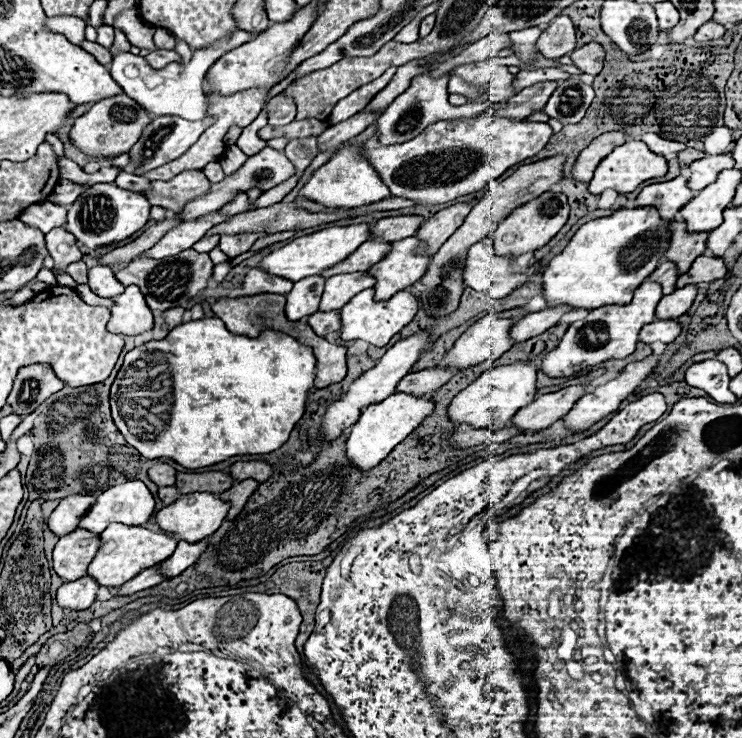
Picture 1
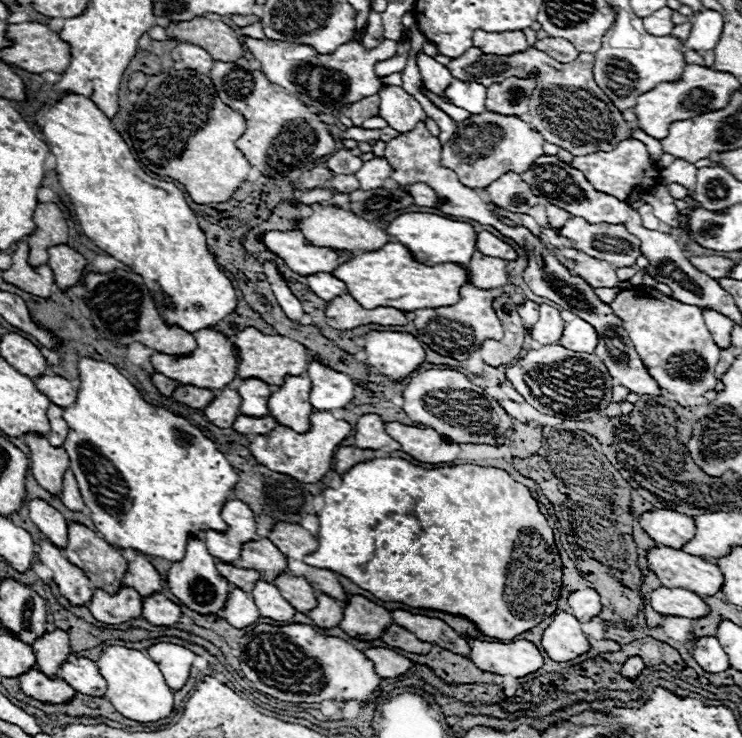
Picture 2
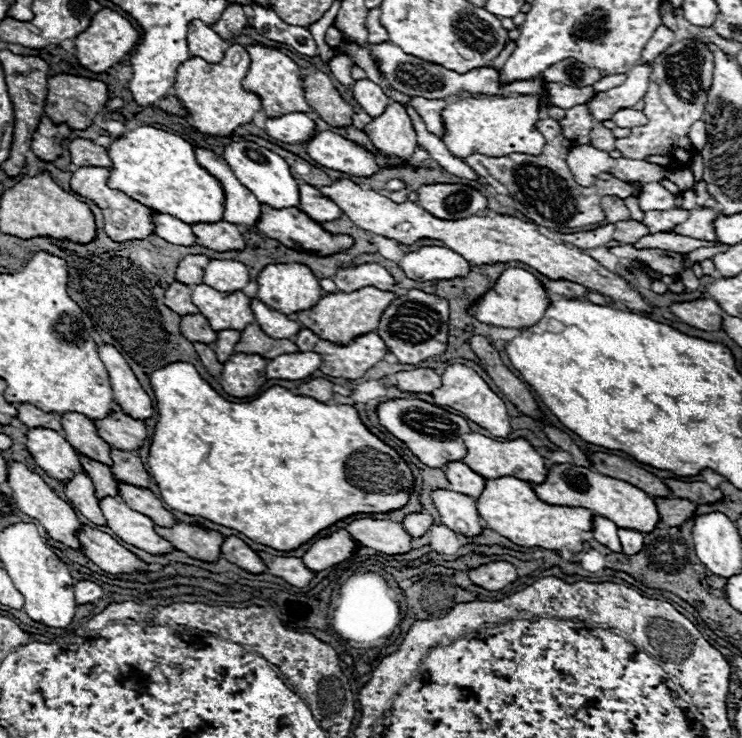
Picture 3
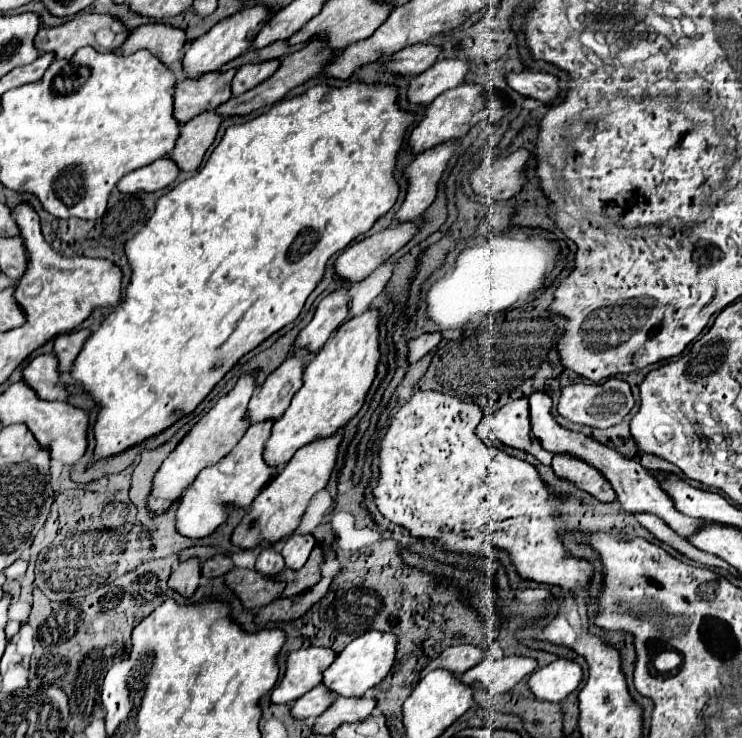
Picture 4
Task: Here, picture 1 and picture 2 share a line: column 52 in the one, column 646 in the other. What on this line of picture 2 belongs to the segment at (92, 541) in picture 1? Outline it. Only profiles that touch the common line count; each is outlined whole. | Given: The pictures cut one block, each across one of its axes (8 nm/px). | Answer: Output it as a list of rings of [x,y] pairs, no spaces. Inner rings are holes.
[[[662,544],[646,552],[646,568],[654,572],[664,586],[674,584],[706,596],[716,594],[724,582],[718,566],[700,556],[692,556]]]

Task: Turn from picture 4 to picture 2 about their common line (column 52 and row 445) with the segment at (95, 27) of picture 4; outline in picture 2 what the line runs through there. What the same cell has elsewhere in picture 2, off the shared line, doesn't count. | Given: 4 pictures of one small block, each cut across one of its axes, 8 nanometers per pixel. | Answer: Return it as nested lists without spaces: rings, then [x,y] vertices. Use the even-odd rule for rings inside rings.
[[[24,434],[24,442],[30,448],[30,472],[36,482],[50,494],[62,492],[62,476],[68,470],[70,458],[62,448],[54,448],[40,434]]]

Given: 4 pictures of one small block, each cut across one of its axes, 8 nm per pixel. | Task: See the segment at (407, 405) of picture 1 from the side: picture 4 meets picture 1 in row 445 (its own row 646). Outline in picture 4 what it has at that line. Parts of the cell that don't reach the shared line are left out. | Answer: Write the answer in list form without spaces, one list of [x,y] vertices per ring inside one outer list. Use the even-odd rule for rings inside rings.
[[[380,630],[364,632],[362,636],[354,638],[324,670],[324,684],[338,696],[366,696],[366,692],[372,690],[376,684],[380,684],[392,670],[396,662],[396,646],[398,638],[390,632]]]

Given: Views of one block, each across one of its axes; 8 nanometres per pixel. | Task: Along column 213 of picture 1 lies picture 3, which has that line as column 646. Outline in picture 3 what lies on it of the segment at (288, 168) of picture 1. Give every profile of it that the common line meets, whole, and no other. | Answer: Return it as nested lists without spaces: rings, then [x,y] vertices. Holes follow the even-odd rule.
[[[646,184],[642,198],[640,198],[640,210],[650,212],[650,210],[666,210],[674,208],[676,198],[672,192],[668,192],[662,184]]]

